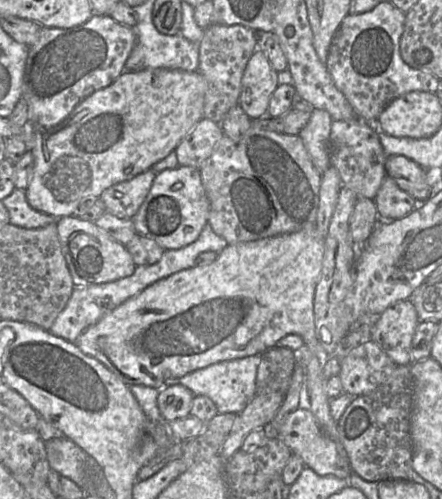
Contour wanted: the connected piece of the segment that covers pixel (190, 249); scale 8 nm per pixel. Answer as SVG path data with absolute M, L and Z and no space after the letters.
M207 224L193 243L180 249L165 250L158 262L152 265L136 266L133 274L128 277L108 283L76 286L66 307L57 316L49 332L74 343L88 327L94 325L104 315L129 298L161 279L195 266L195 261L200 253L206 251L220 253L227 245L226 240L215 234L211 226Z

